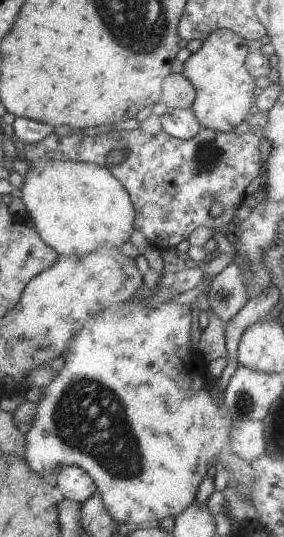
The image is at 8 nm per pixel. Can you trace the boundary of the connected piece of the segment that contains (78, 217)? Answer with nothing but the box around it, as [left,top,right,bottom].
[19,161,134,257]

